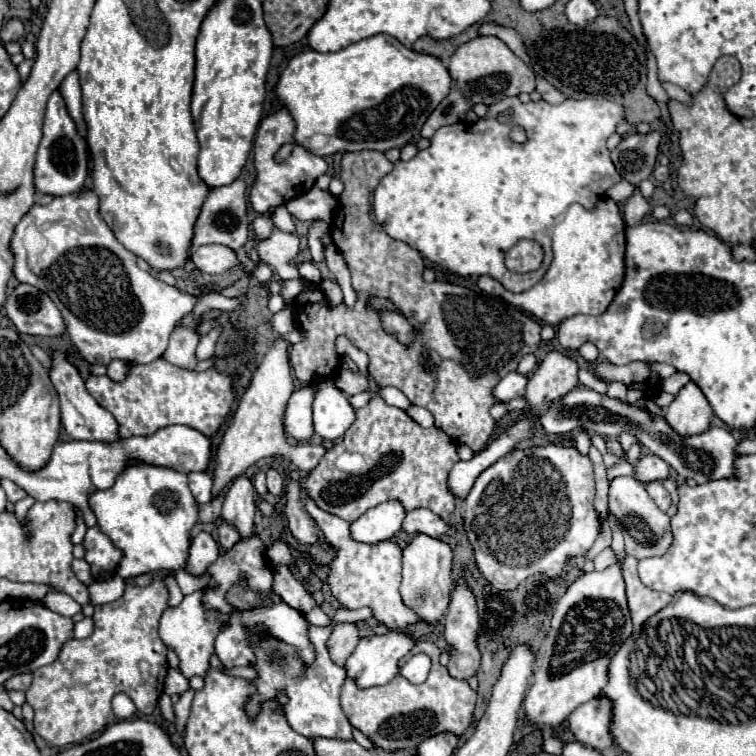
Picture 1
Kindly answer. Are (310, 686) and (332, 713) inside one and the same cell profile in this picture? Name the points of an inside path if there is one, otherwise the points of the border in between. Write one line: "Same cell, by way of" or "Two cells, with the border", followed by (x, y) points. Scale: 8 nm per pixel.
Same cell, by way of (322, 698)

